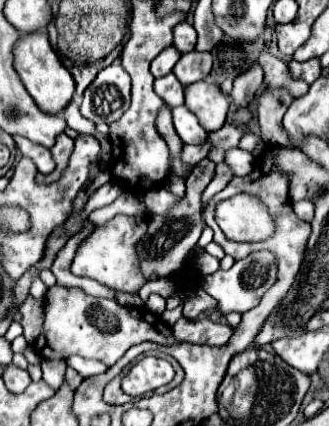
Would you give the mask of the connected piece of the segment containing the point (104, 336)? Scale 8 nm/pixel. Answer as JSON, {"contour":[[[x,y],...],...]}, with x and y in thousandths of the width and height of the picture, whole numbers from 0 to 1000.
{"contour":[[[170,667],[134,695],[134,761],[128,761],[134,803],[122,803],[122,789],[116,789],[116,798],[103,803],[103,822],[128,840],[201,845],[237,831],[255,840],[304,845],[322,859],[340,859],[377,836],[377,826],[395,812],[413,812],[426,803],[474,803],[498,812],[541,808],[535,793],[523,789],[517,765],[492,770],[492,756],[462,746],[450,761],[438,742],[444,737],[432,723],[365,718],[353,704],[286,700],[243,676],[195,676]]]}

